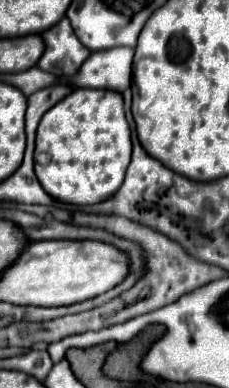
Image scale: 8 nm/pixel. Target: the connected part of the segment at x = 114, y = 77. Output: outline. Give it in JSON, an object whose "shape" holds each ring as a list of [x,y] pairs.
{"shape":[[[115,47],[107,51],[97,51],[71,79],[75,87],[87,89],[113,89],[117,93],[125,91],[131,85],[131,63],[133,49]]]}

